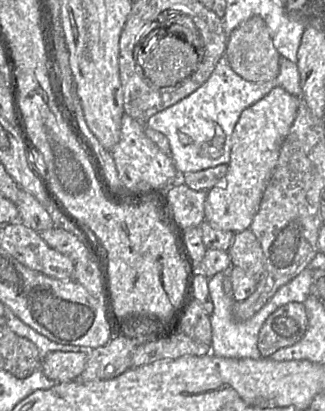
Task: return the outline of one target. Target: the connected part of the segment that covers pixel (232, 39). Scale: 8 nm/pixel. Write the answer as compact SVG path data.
M252 16L231 33L228 38L225 57L232 70L246 81L267 82L279 74L280 54L275 49L269 29L260 16Z

